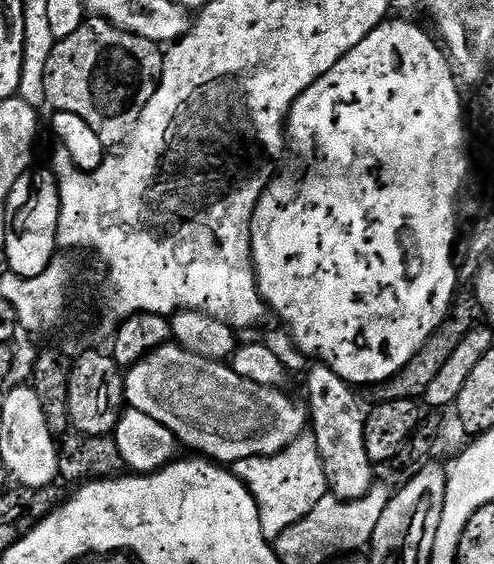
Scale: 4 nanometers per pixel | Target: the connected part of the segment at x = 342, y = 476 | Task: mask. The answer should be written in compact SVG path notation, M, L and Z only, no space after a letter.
M314 364L309 367L306 376L306 392L310 396L308 412L312 417L314 442L318 445L316 454L326 470L329 489L333 497L344 502L365 498L376 485L376 466L370 461L368 448L364 444L367 407L362 407L362 402L358 399L359 391L336 372L332 372L332 368Z

